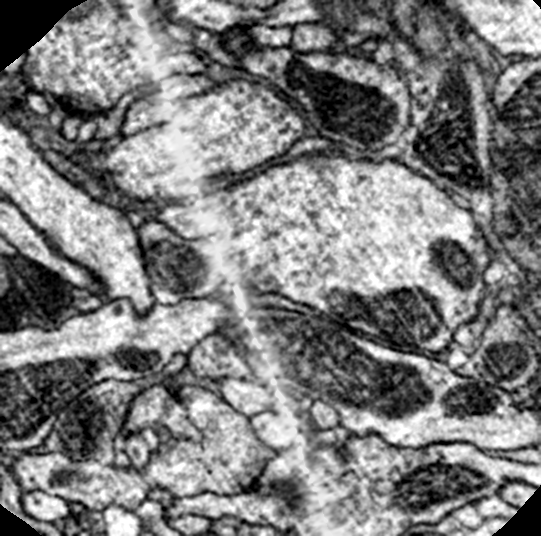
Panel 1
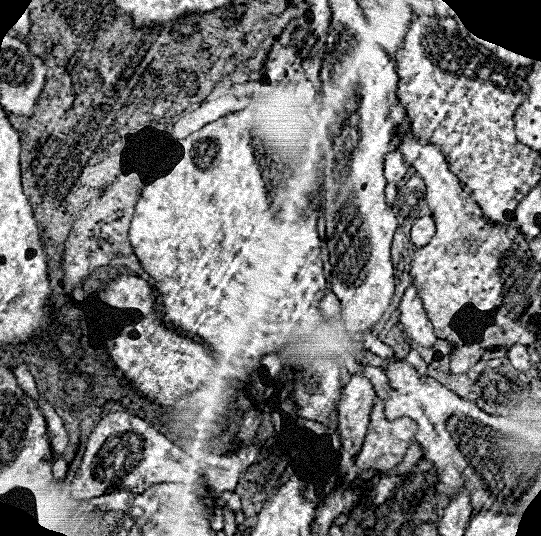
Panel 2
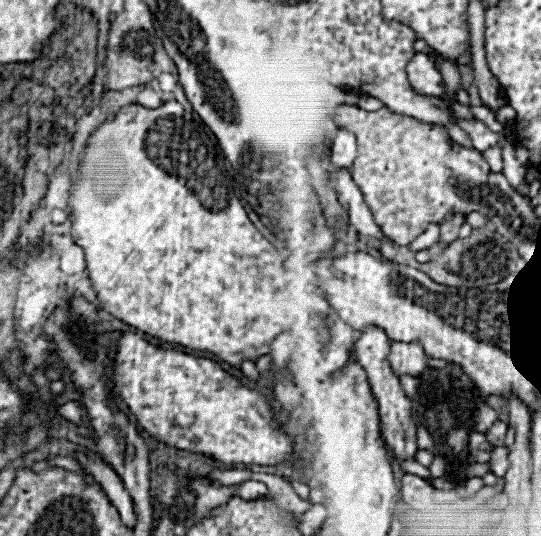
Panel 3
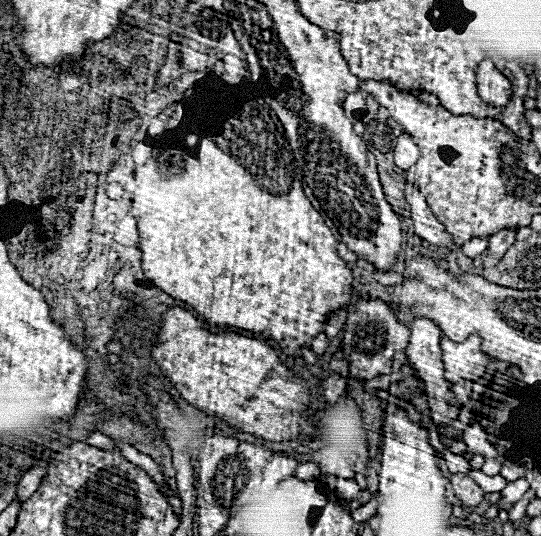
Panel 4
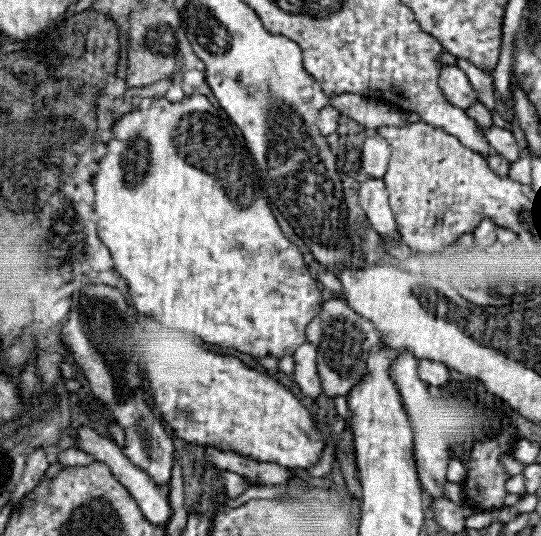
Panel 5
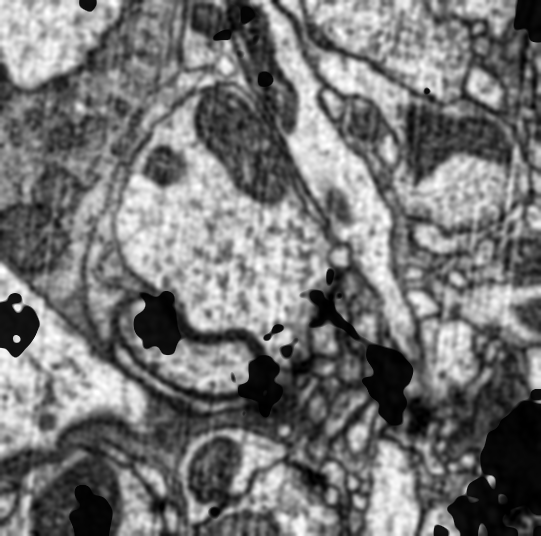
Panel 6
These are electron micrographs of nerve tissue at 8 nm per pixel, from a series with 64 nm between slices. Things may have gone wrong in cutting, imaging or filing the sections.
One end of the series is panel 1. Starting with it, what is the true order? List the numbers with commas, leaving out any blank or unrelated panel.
1, 5, 3, 4, 2, 6

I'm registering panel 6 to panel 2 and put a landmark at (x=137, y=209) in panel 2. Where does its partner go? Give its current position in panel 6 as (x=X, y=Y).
(x=123, y=238)

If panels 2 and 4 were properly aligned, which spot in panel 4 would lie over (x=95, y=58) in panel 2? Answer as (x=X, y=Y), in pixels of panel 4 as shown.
(x=33, y=130)

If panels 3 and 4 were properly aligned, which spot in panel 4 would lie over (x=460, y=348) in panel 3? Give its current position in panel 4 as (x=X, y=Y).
(x=514, y=350)

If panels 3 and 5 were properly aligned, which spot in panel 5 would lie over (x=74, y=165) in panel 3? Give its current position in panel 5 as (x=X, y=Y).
(x=102, y=165)

